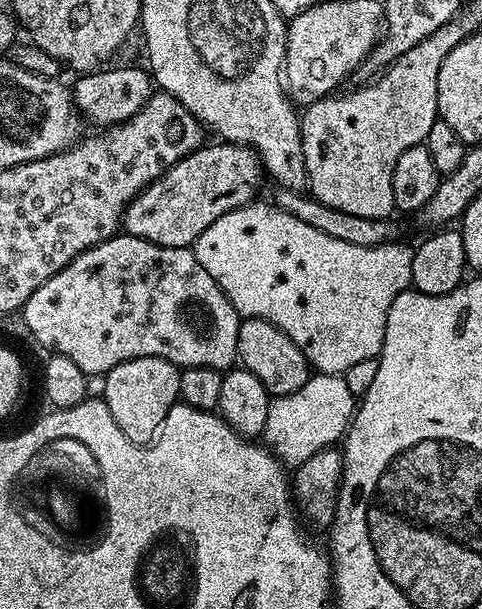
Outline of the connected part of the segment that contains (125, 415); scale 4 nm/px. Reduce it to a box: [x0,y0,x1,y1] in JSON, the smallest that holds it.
[101,357,180,446]

